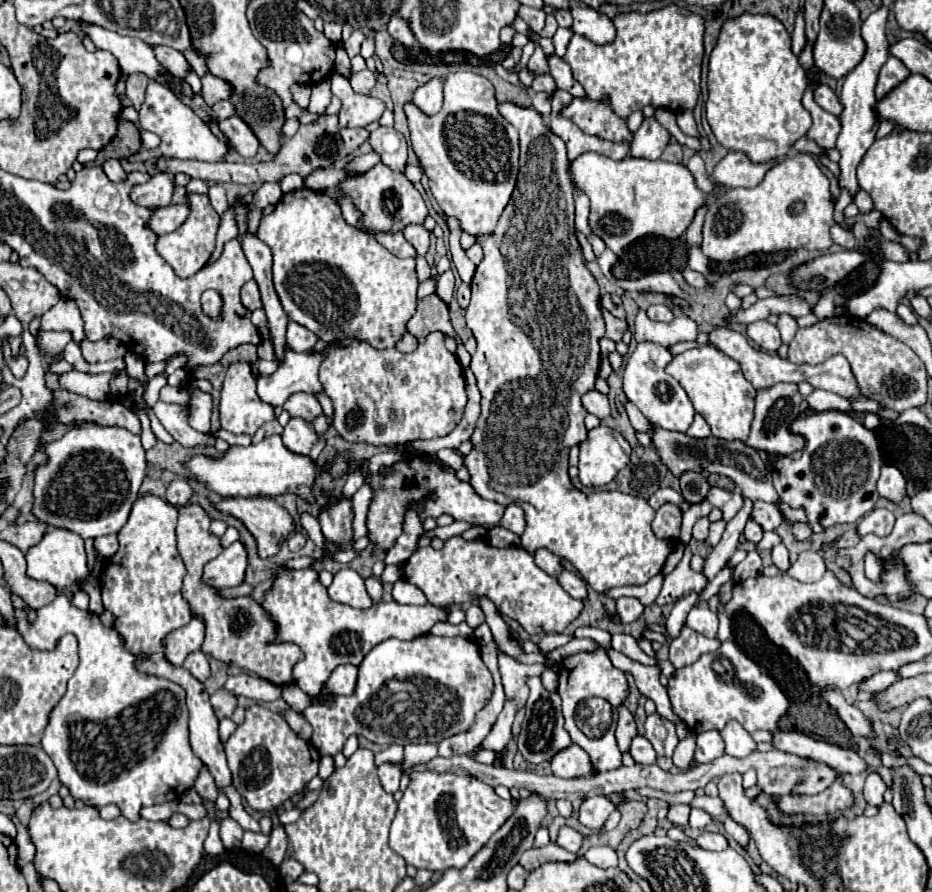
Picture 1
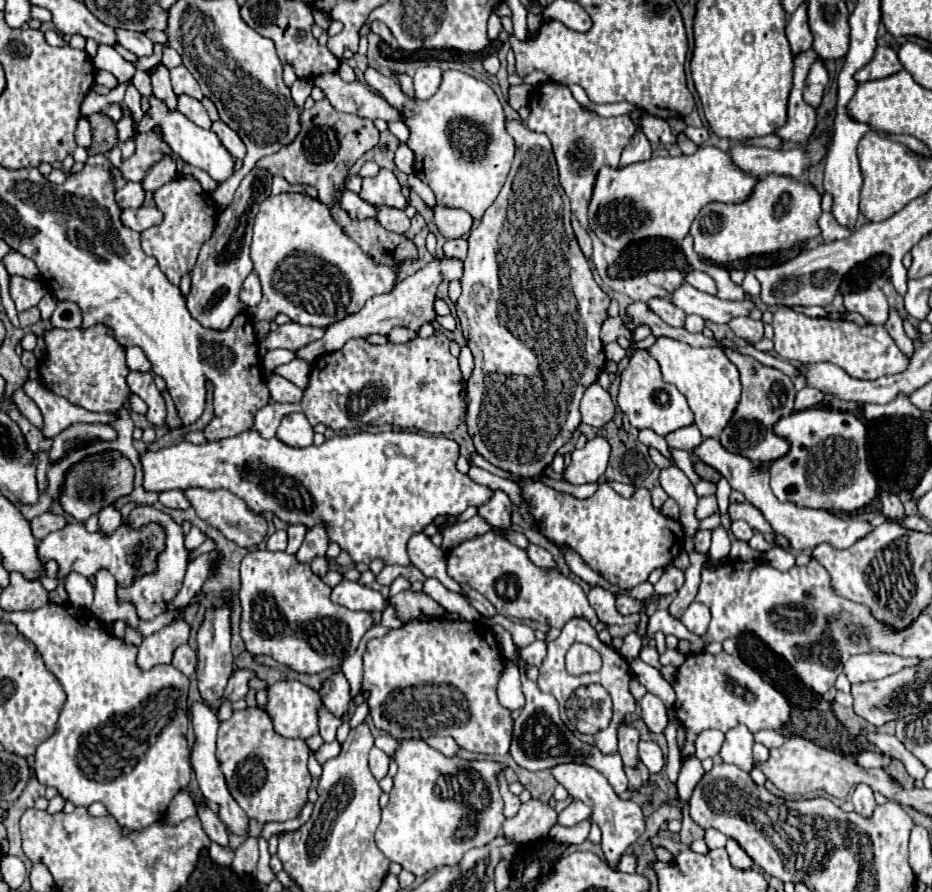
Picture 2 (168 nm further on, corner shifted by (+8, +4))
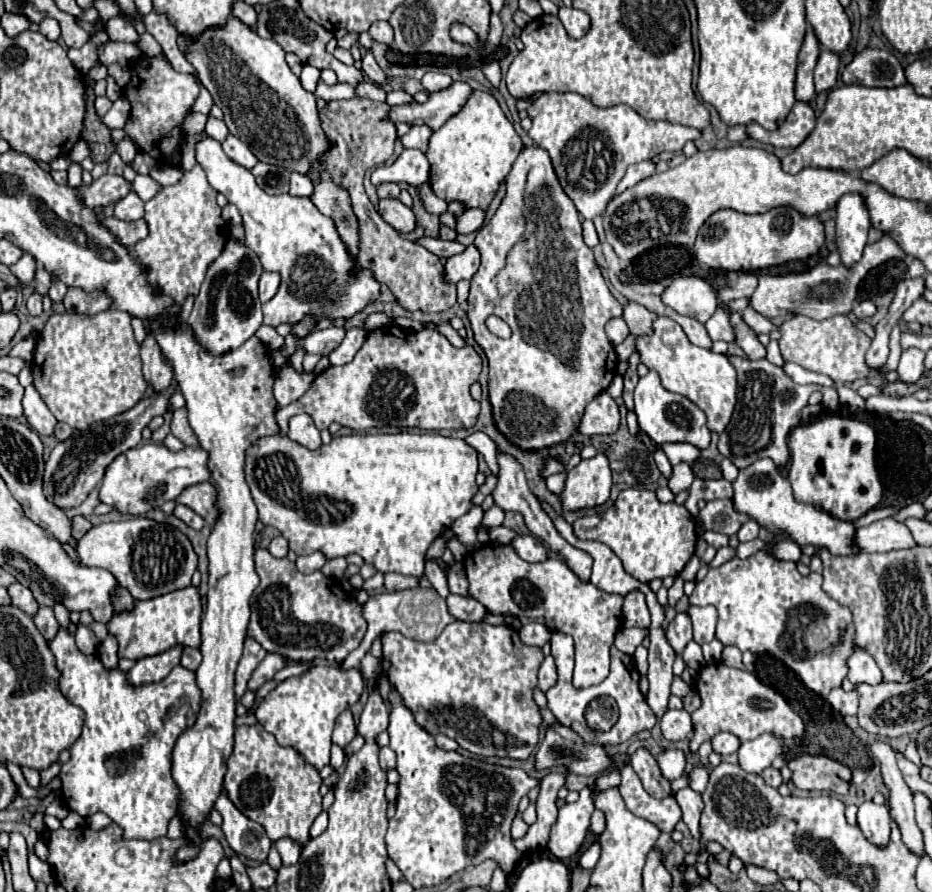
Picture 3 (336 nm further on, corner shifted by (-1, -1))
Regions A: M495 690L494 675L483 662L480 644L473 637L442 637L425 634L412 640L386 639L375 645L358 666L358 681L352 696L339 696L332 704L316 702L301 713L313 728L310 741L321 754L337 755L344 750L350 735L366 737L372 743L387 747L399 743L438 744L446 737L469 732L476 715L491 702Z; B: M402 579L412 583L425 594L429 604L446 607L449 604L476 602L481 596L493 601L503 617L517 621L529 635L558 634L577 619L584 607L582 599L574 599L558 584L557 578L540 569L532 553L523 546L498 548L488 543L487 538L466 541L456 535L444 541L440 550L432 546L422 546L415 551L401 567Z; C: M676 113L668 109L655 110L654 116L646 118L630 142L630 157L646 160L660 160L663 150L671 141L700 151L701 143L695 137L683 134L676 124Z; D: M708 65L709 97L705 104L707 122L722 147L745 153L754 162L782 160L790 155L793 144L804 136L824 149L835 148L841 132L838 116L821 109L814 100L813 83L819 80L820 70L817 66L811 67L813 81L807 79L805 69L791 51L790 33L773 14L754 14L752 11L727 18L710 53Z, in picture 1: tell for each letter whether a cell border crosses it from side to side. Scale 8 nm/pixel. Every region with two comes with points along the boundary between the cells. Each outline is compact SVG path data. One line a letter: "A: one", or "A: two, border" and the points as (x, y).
A: one
B: one
C: two, border (654, 116), (663, 128), (673, 140)
D: two, border (808, 80), (800, 98), (803, 108), (811, 118), (809, 128), (804, 135)

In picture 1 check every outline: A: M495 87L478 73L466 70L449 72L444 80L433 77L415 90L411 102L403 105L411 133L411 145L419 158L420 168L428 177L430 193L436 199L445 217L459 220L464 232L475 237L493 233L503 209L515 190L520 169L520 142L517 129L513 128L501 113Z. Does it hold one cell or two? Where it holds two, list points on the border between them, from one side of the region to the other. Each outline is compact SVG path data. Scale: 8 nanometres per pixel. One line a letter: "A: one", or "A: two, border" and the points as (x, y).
A: two, border (444, 80), (443, 99), (440, 108), (435, 113), (428, 114), (424, 112), (412, 99)

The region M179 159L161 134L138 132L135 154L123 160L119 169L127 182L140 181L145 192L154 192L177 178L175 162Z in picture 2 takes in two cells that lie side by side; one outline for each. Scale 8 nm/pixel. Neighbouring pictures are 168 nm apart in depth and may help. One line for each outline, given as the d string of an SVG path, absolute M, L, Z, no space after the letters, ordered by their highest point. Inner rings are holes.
M138 132L135 154L129 159L123 160L119 167L122 177L127 182L141 182L148 171L165 156L173 159L173 162L181 159L167 146L161 134Z
M165 156L164 159L158 161L156 165L152 167L145 175L145 178L140 182L143 184L145 192L147 191L157 191L163 185L174 181L177 178L176 164L173 159Z

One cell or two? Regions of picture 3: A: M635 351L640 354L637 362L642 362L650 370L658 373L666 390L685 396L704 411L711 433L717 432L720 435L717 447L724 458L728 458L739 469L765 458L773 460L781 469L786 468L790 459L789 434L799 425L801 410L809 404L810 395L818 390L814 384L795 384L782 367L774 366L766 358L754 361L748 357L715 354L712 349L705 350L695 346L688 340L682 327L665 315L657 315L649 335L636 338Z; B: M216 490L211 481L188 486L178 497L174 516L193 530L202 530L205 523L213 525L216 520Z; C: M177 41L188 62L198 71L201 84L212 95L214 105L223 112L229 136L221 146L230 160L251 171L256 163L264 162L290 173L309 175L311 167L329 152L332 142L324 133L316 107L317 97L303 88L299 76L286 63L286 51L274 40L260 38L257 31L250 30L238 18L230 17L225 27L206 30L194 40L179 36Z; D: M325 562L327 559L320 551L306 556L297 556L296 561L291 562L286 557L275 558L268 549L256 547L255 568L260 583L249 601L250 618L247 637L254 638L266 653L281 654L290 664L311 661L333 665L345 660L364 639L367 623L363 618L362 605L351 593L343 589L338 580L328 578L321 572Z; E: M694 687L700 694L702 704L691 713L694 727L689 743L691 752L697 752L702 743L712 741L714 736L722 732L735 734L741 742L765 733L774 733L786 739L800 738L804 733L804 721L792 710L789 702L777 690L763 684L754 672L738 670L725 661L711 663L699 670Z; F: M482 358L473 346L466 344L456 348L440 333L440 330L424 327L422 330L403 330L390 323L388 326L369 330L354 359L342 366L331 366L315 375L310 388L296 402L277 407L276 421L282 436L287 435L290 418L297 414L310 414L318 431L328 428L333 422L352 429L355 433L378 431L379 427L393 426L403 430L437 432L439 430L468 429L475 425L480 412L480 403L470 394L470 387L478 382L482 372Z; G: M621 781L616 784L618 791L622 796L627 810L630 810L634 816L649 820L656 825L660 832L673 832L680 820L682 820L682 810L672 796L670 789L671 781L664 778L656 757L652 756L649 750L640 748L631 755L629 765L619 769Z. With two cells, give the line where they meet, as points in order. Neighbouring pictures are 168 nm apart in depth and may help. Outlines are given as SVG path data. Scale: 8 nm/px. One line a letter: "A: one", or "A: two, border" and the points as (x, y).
A: two, border (728, 354), (727, 358), (736, 373), (736, 400), (730, 419), (719, 434)
B: two, border (177, 504), (187, 505), (205, 522)
C: two, border (229, 134), (231, 133), (241, 139), (259, 161)
D: two, border (295, 562), (295, 567), (302, 573), (307, 574), (316, 570), (320, 571)
E: one
F: one
G: two, border (629, 765), (641, 781), (642, 786), (651, 795), (659, 798), (672, 797)

